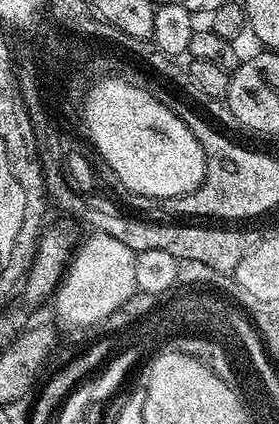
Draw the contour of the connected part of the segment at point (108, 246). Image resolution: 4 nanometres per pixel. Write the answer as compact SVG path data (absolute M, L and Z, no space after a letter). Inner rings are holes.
M92 232L84 243L75 247L74 253L68 263L68 268L56 287L54 303L56 314L68 326L96 326L104 324L116 308L137 292L136 267L137 253L126 248L114 236Z

